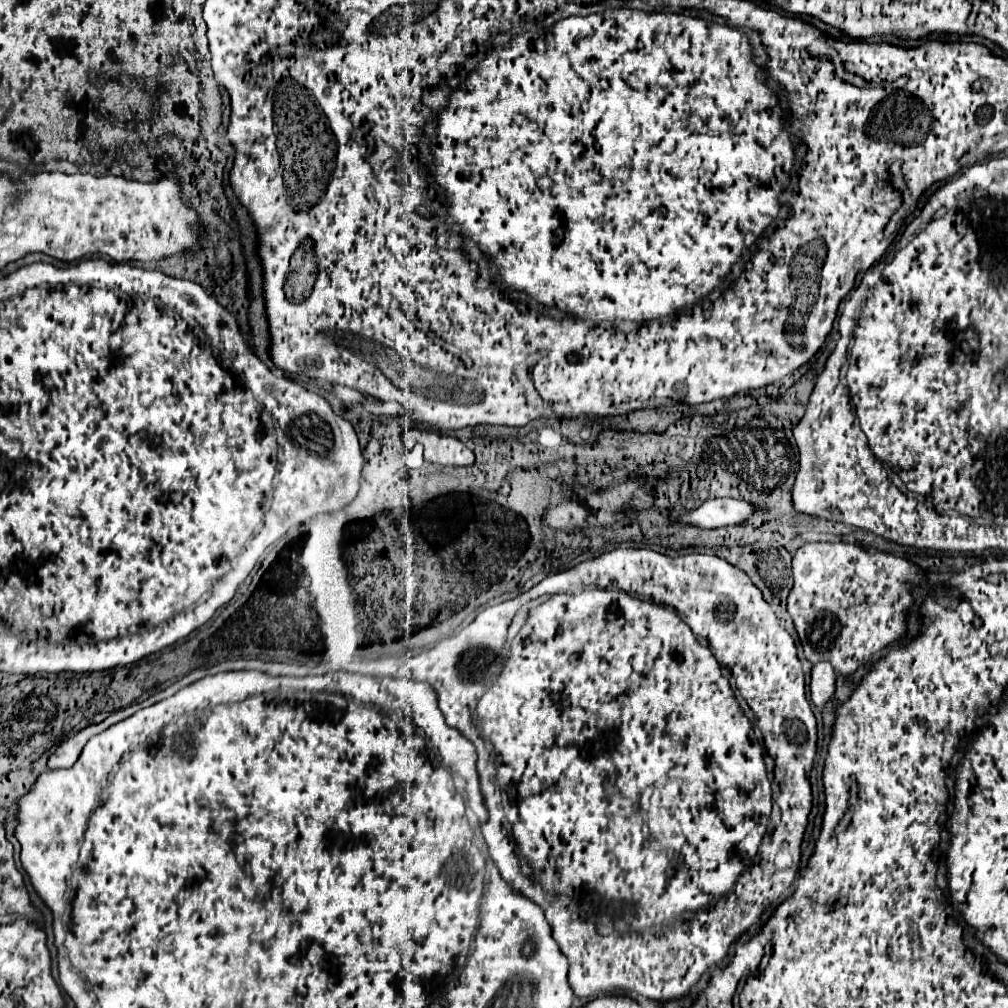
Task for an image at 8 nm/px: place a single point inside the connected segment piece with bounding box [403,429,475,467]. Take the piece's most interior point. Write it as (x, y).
(441, 450)

